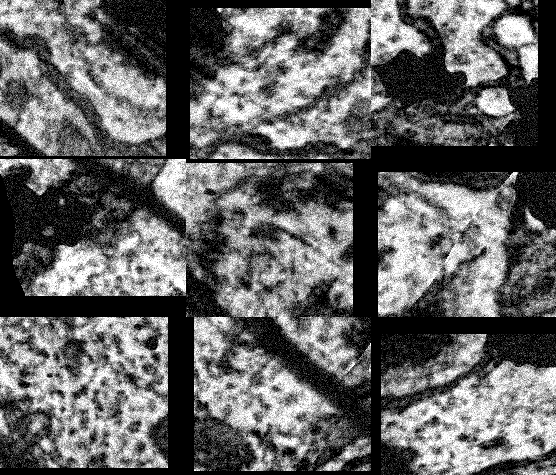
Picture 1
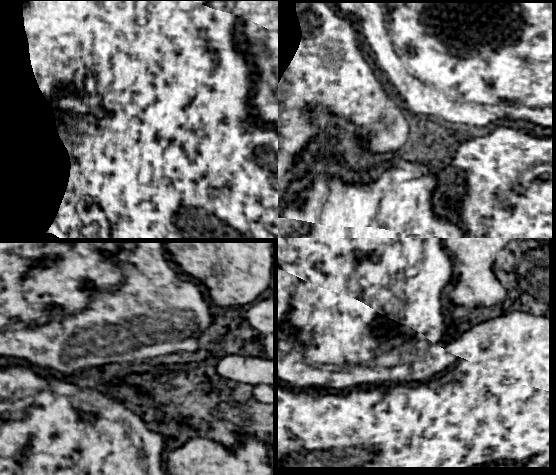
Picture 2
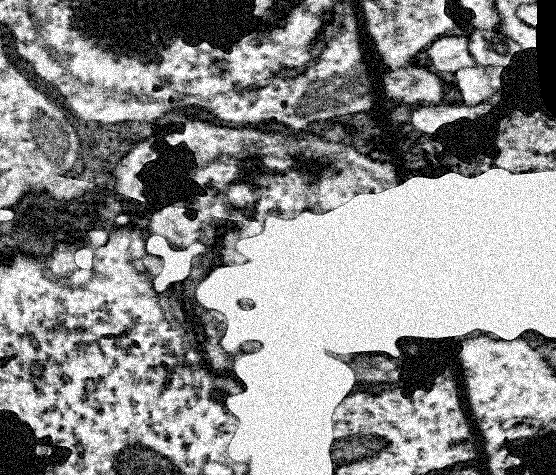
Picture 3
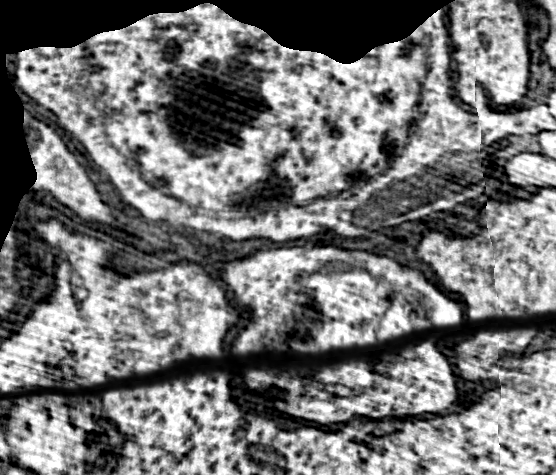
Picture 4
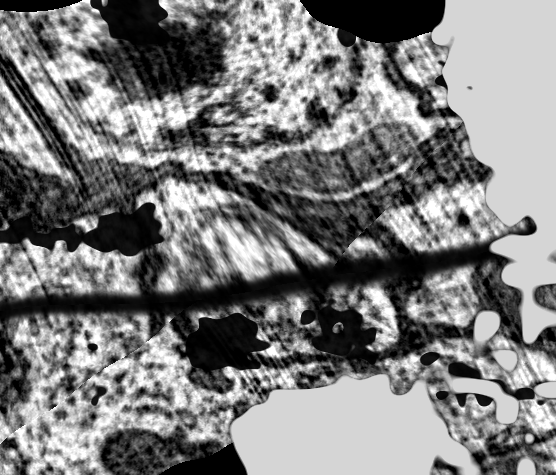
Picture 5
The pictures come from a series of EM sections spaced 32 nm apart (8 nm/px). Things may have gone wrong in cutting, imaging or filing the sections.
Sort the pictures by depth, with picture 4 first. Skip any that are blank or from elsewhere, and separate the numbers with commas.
4, 5, 2, 3, 1

